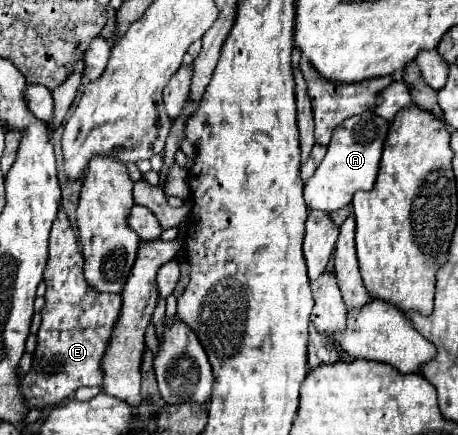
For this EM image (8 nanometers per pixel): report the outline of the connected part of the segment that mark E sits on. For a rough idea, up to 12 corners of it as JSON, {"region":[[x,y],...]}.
{"region":[[59,207],[27,409],[101,387],[121,311],[95,291]]}

